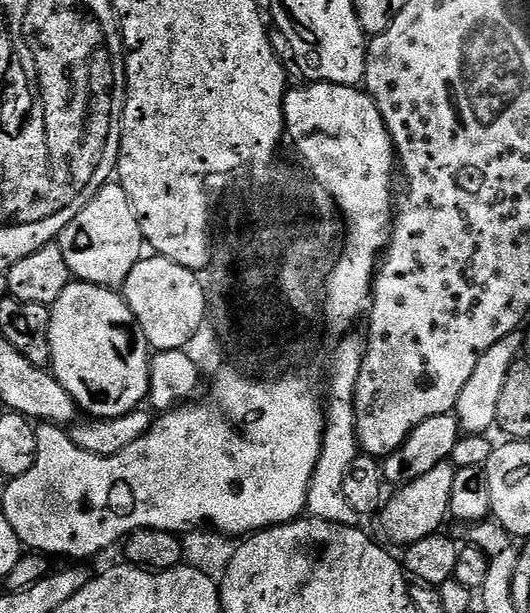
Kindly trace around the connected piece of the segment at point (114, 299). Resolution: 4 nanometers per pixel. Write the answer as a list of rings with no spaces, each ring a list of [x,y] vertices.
[[[77,279],[71,280],[70,285],[64,287],[64,291],[60,291],[60,299],[56,299],[56,303],[50,306],[48,339],[50,340],[49,368],[52,370],[54,378],[60,383],[60,387],[64,387],[64,391],[68,391],[70,398],[77,403],[79,410],[83,414],[86,413],[85,416],[87,418],[107,421],[113,417],[128,415],[133,409],[143,408],[144,402],[150,395],[150,359],[152,350],[146,343],[146,336],[136,319],[136,315],[132,315],[126,298],[122,296],[121,292],[115,291],[113,288],[105,285],[93,285],[87,281],[79,281]]]

